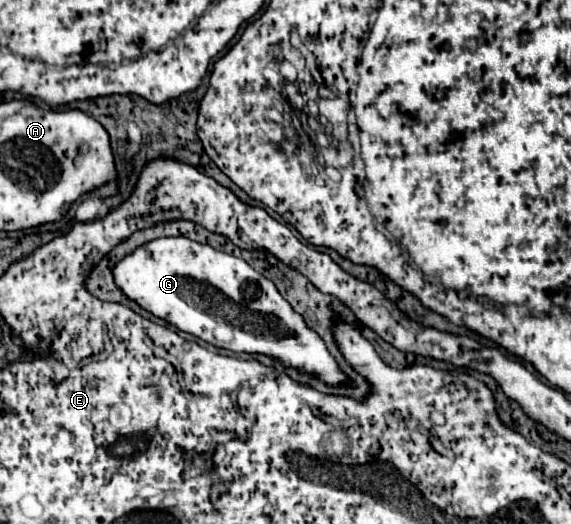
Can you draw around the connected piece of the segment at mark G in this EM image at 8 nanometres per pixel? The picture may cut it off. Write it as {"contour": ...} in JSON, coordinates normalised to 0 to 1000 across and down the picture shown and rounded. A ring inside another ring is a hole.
{"contour":[[[285,452],[240,471],[236,483],[212,494],[198,513],[198,529],[205,548],[250,590],[377,662],[408,674],[468,677],[496,700],[552,716],[573,735],[615,731],[566,647],[538,624],[531,601],[496,571],[478,536],[412,487],[327,452]]]}

